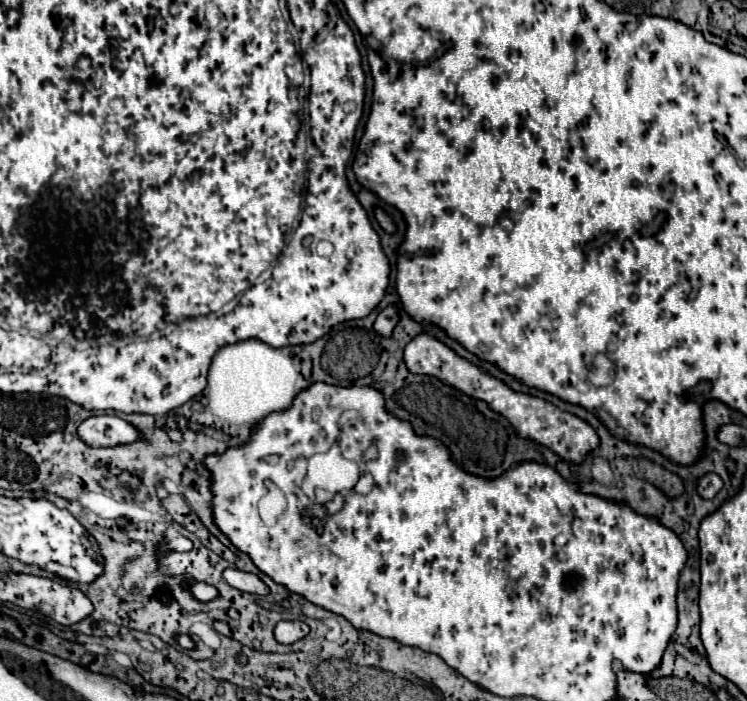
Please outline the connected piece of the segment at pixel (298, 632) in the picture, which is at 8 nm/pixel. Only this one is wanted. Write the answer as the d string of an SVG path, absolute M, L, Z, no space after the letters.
M291 620L291 622L279 622L275 626L275 638L281 644L293 644L301 638L305 638L309 634L309 626L305 622L299 620Z

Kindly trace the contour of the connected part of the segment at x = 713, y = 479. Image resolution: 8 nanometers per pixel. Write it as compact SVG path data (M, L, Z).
M707 474L701 478L701 482L697 485L697 491L703 498L713 498L721 490L721 486L723 486L723 482L717 474Z

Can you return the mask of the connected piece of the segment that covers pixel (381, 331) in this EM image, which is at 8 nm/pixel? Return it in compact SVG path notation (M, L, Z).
M387 306L385 310L379 312L379 316L377 316L375 324L373 324L373 330L375 330L379 336L389 336L391 330L395 328L395 324L397 324L397 318L399 318L399 316L397 316L395 306Z

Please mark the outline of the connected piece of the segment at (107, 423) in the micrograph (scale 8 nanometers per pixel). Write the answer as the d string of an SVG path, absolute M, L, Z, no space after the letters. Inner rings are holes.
M113 414L91 416L83 420L77 428L77 436L93 448L115 448L143 440L143 432Z

